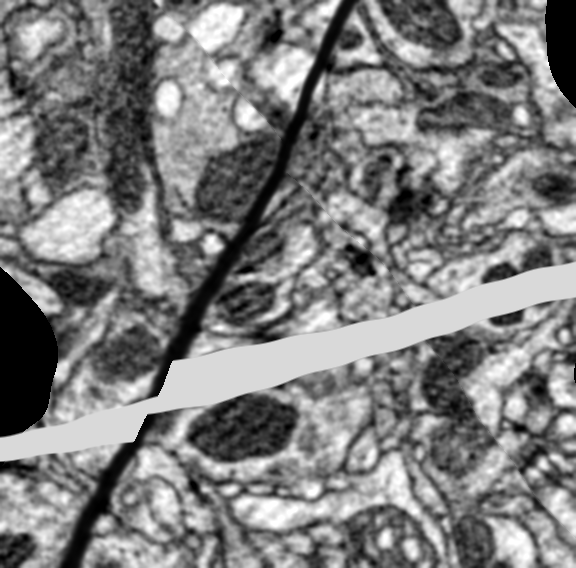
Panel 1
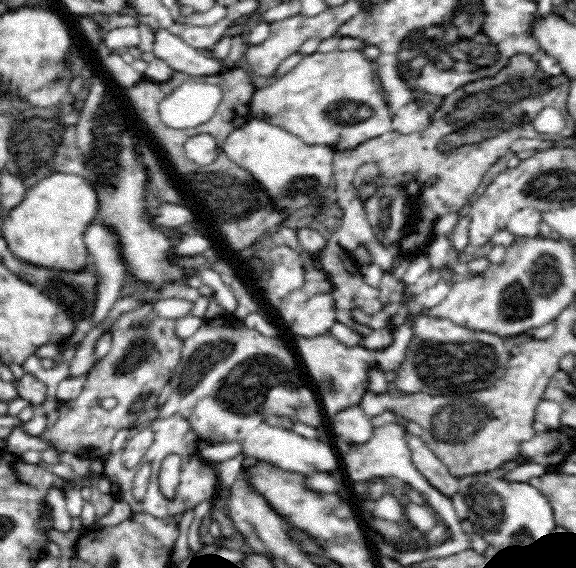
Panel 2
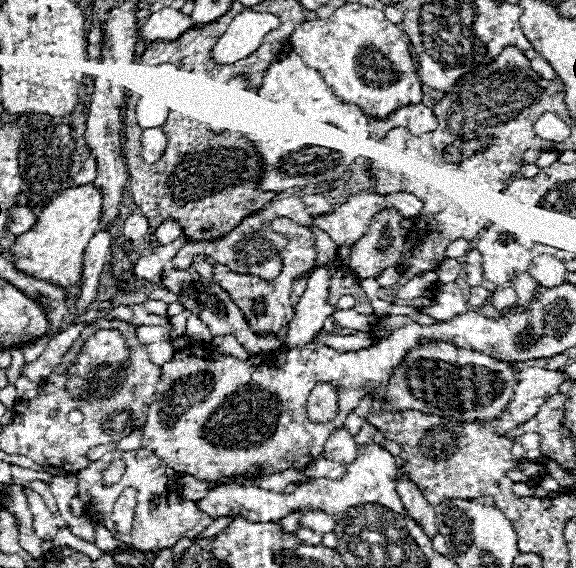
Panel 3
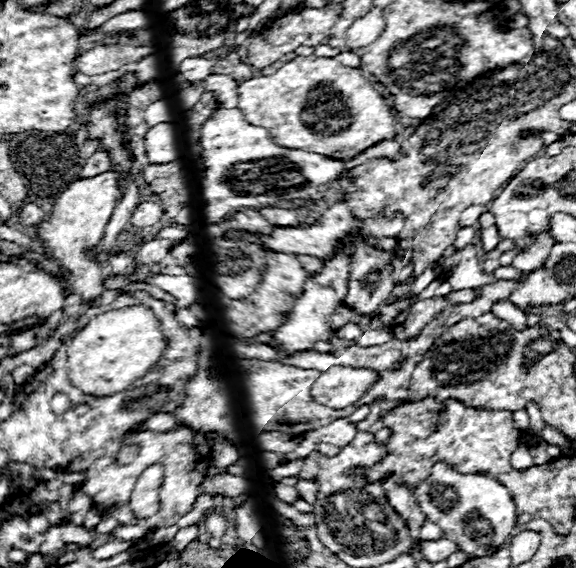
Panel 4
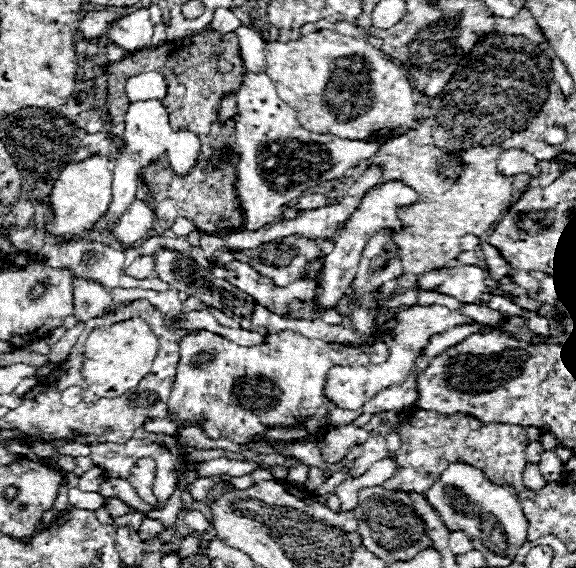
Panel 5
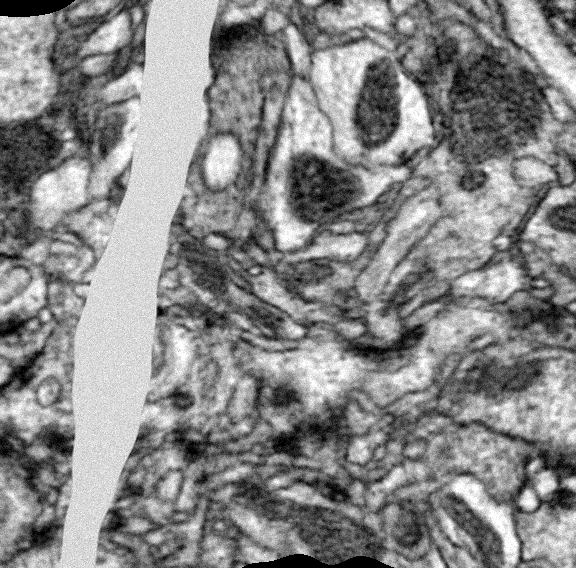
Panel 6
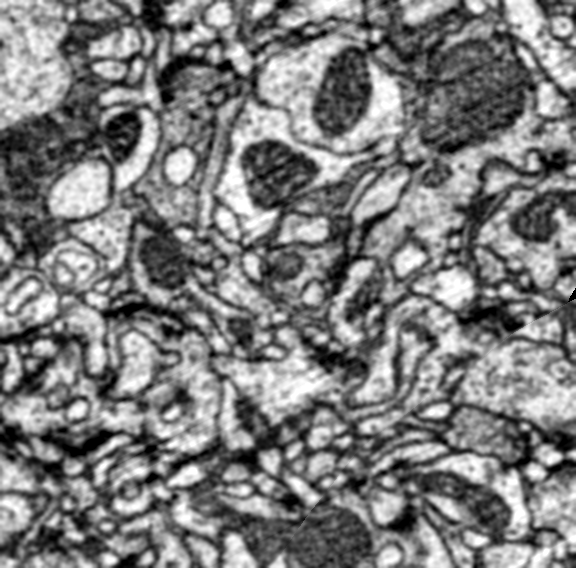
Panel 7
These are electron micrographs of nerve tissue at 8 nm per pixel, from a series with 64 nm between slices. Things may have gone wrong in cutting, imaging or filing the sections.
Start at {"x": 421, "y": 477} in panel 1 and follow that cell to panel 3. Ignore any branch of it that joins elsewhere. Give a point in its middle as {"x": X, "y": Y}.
{"x": 419, "y": 510}

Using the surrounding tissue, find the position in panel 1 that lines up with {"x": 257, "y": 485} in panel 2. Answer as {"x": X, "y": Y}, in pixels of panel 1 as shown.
{"x": 249, "y": 548}

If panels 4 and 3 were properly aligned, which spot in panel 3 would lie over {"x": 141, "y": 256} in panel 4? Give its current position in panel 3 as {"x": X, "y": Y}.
{"x": 125, "y": 277}

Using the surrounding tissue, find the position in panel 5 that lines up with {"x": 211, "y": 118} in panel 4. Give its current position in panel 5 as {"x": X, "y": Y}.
{"x": 245, "y": 84}

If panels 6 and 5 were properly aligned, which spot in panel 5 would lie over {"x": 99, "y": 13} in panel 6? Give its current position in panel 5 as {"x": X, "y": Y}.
{"x": 120, "y": 4}

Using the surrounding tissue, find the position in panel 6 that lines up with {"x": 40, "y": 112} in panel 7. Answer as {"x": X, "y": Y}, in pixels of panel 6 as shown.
{"x": 28, "y": 114}

